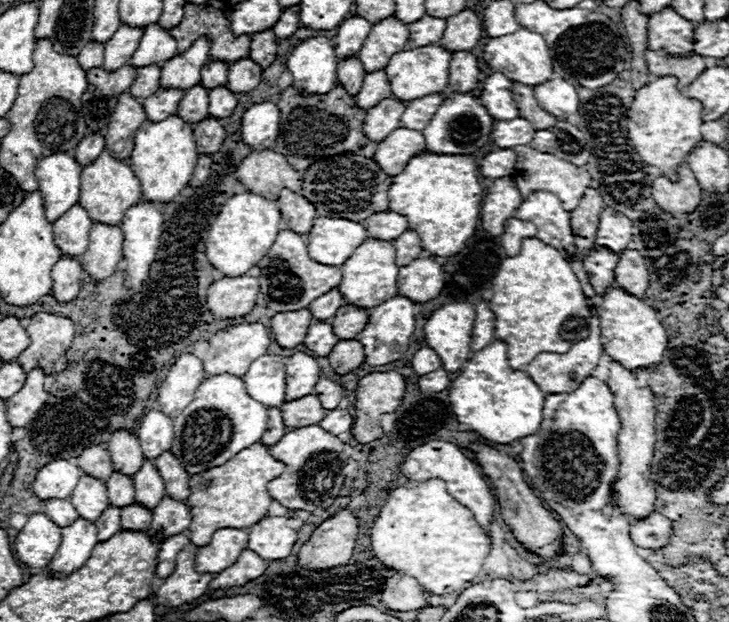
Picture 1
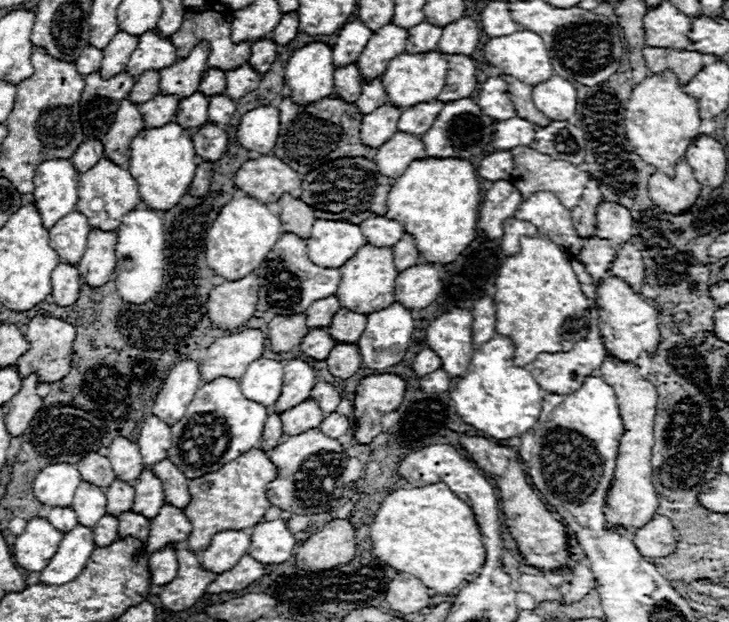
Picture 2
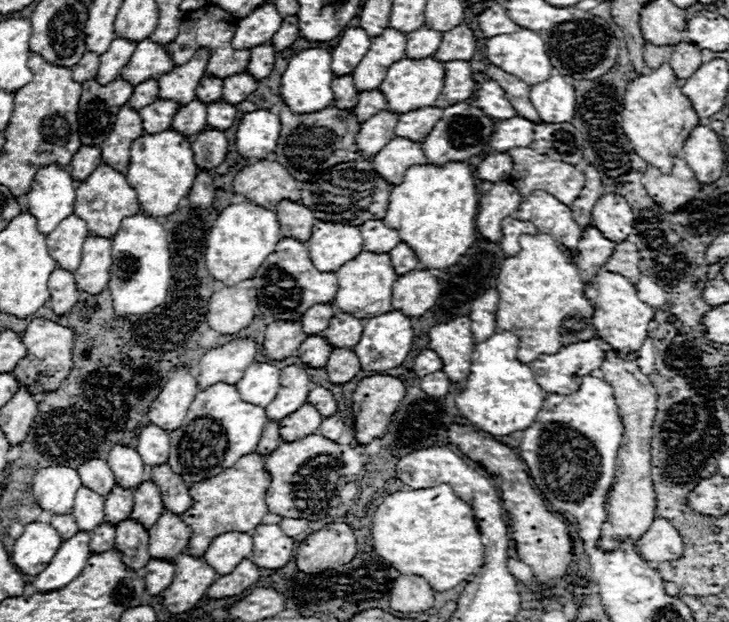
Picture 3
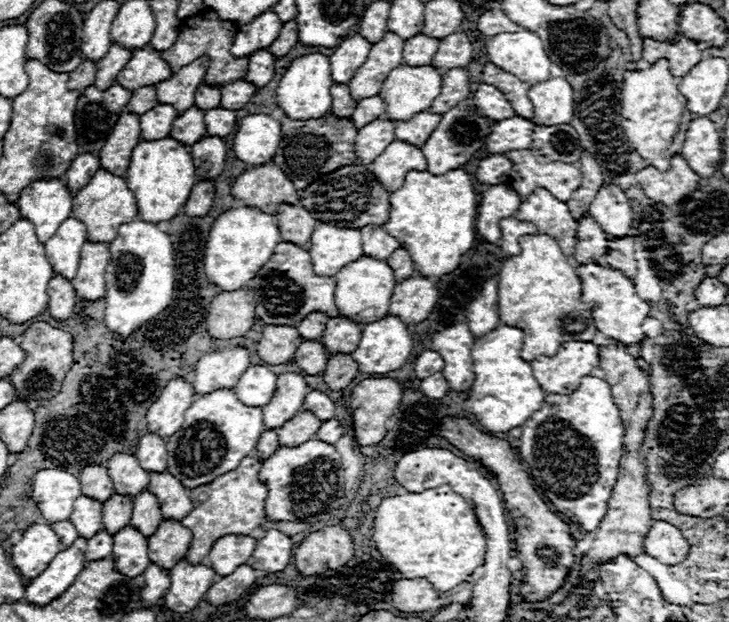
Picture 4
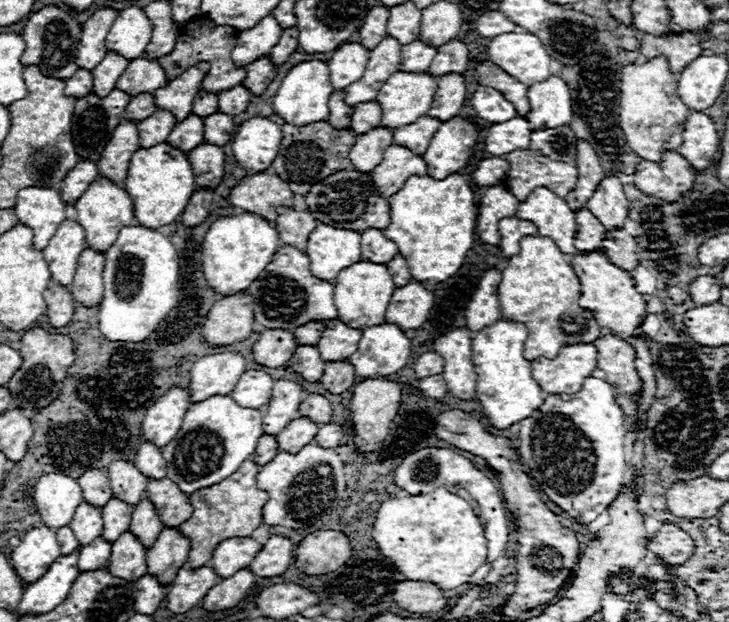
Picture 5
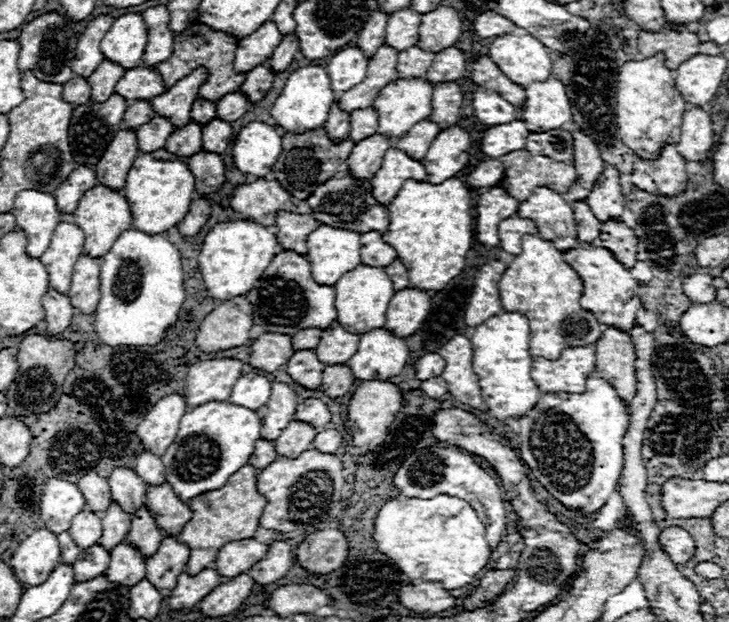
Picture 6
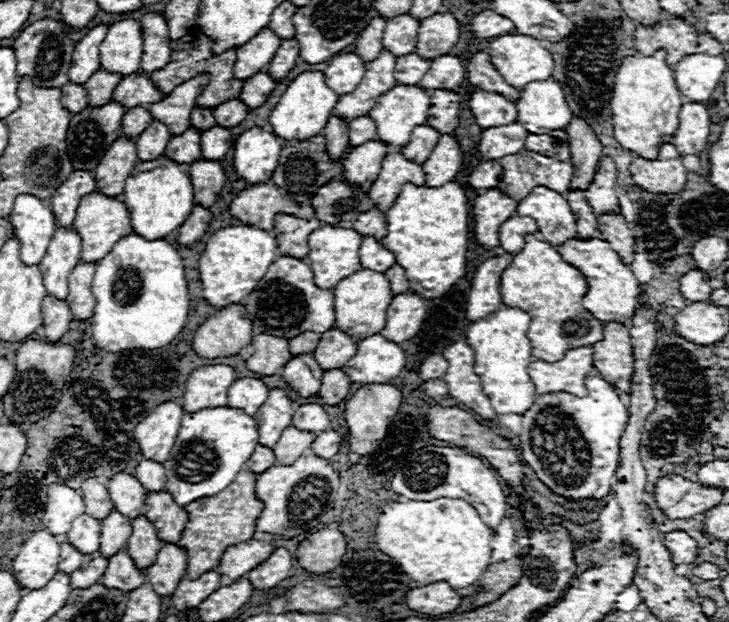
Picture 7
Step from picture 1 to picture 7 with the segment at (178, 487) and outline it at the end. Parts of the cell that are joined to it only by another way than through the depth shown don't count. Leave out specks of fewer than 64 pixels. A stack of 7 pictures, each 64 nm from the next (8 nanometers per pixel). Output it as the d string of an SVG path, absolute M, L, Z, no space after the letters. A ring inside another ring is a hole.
M150 492L144 504L144 516L156 526L156 534L162 542L180 542L188 516L168 492Z

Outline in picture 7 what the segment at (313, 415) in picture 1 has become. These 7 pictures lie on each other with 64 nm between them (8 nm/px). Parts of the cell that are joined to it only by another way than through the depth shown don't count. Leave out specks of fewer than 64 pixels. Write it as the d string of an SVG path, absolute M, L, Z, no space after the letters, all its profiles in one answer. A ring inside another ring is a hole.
M292 426L286 428L280 440L276 442L276 448L272 448L276 456L276 464L292 464L296 458L308 452L312 442L314 442L312 432L300 432L298 428Z

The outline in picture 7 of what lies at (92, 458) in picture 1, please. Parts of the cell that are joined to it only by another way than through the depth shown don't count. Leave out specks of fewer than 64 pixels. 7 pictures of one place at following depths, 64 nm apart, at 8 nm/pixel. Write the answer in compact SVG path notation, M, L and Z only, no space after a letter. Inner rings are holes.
M88 480L80 486L80 494L84 496L84 504L86 504L86 514L94 516L96 520L104 520L104 516L108 516L112 512L112 502L108 496L108 490L102 482L98 480Z

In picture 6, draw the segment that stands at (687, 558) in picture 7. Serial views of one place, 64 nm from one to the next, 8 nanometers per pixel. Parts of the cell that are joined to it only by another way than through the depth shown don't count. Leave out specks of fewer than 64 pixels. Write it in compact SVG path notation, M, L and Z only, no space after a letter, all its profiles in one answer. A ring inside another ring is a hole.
M664 528L660 532L660 546L668 552L670 560L674 564L684 564L688 560L692 560L696 546L694 546L694 538L682 530L682 528Z

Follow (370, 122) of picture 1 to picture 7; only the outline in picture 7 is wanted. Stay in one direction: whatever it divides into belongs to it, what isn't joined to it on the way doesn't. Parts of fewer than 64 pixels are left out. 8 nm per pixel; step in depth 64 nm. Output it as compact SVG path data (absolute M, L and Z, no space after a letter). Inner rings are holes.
M378 140L352 148L348 158L344 158L342 180L356 186L360 192L368 192L380 172L382 160L386 158L388 150L390 148L386 144L380 144Z

